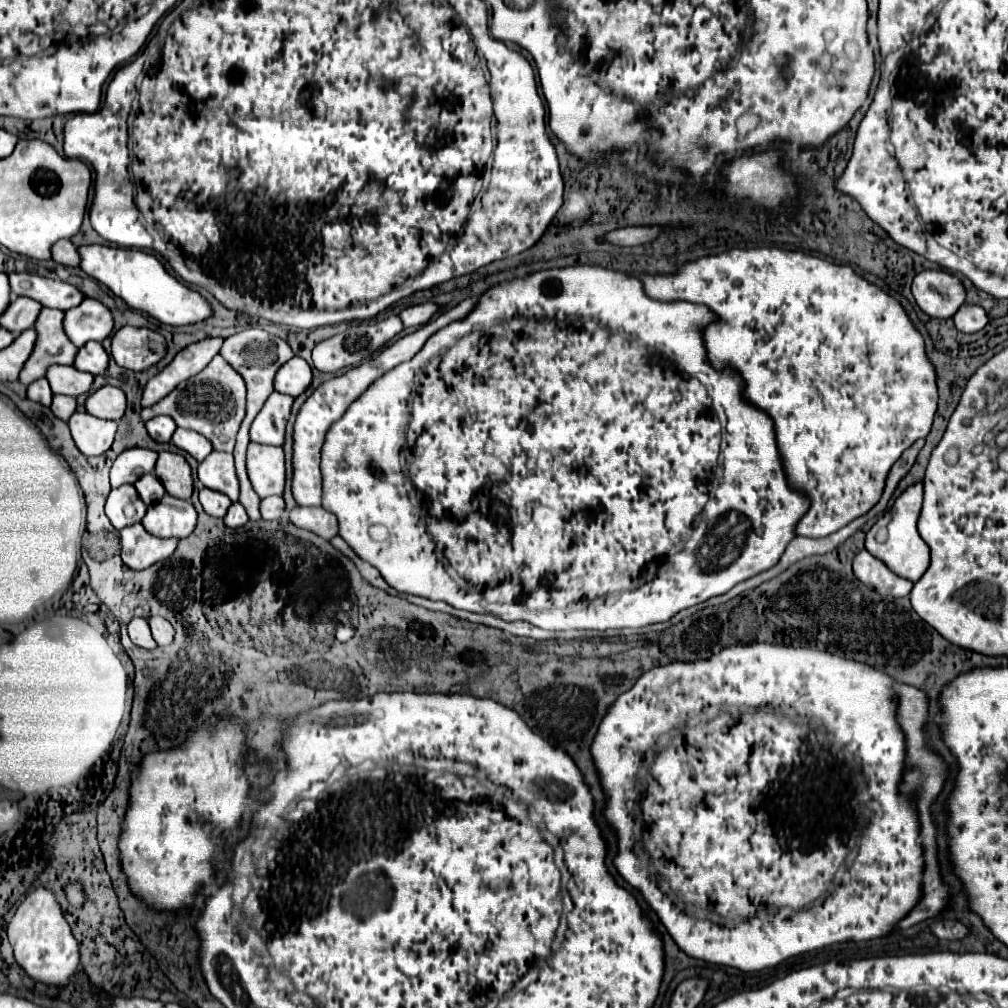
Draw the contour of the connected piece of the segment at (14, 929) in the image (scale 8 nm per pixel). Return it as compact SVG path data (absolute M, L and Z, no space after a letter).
M38 884L28 890L26 898L22 900L8 924L8 940L14 948L14 958L20 968L26 970L28 976L46 984L64 986L68 984L68 978L80 968L78 942L70 932L70 926L56 900L56 894L44 884Z

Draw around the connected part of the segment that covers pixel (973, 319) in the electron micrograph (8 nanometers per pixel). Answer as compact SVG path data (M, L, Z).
M962 304L952 320L954 320L956 328L966 334L978 332L988 324L988 316L986 316L984 308L976 306L976 304Z

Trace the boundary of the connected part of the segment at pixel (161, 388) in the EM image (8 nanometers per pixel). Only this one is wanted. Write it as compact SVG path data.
M204 338L200 342L194 342L186 348L182 348L164 370L160 370L154 378L148 380L148 384L144 386L144 392L142 392L142 400L140 400L142 408L154 406L168 392L172 392L180 382L184 382L184 380L196 376L200 370L204 370L206 364L218 354L222 342L224 342L222 338Z

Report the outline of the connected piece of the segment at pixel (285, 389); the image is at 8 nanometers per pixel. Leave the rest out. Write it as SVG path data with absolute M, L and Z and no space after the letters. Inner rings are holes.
M294 356L284 366L280 366L280 370L276 372L274 390L296 398L298 394L302 394L308 388L310 382L312 382L312 370L310 370L308 362Z

